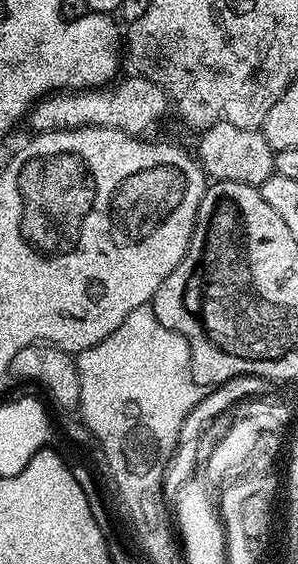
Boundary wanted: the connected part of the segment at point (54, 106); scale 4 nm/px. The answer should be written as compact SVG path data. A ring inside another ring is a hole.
M142 76L120 77L114 84L98 90L55 92L42 99L29 111L32 131L72 130L78 126L104 126L126 134L147 136L169 110L169 99L156 82ZM123 78L123 79L122 79Z

